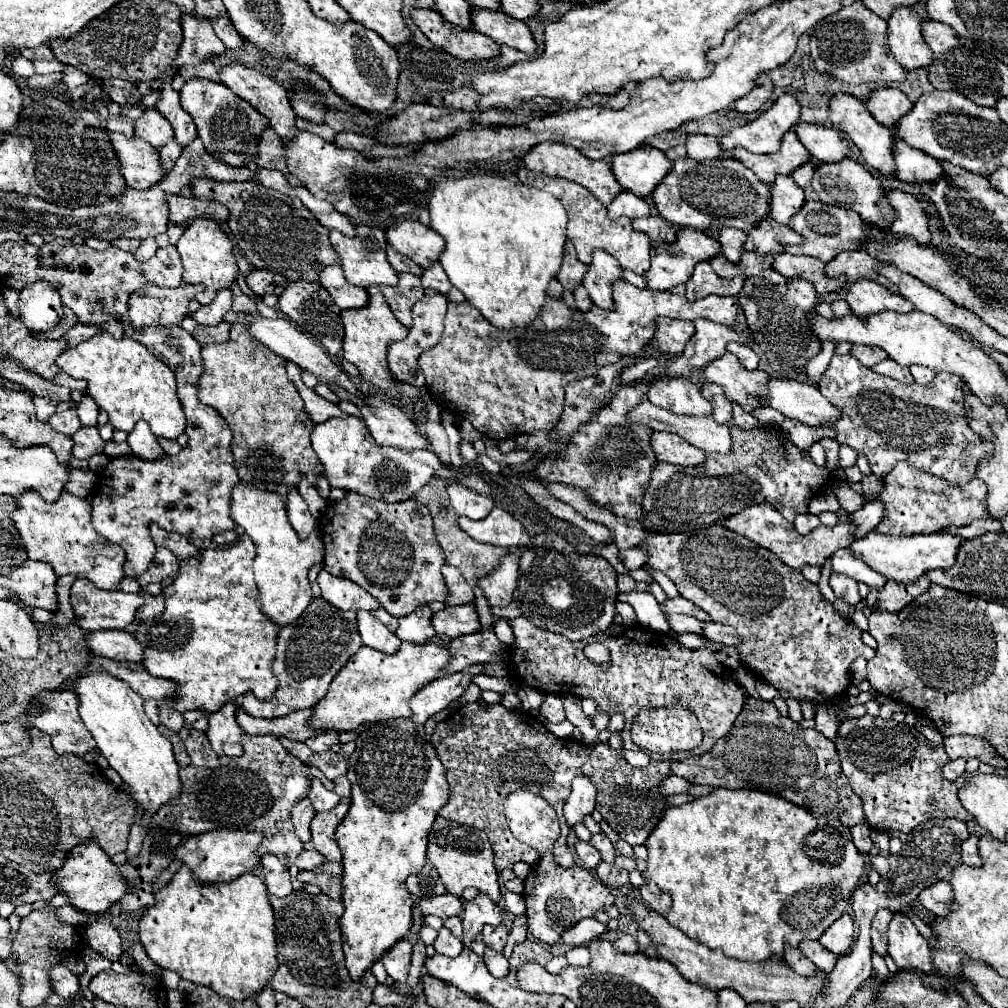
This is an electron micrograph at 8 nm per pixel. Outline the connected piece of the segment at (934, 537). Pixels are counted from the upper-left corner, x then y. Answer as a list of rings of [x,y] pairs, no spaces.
[[[872,530],[864,538],[854,540],[850,544],[850,552],[860,556],[872,570],[880,572],[886,578],[892,578],[898,582],[914,582],[926,570],[950,568],[952,562],[956,560],[956,550],[960,542],[962,540],[958,536],[944,534],[944,532],[916,534],[916,536],[886,536],[886,534]]]

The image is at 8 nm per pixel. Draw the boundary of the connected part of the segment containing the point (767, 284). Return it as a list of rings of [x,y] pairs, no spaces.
[[[748,276],[744,280],[744,286],[742,286],[742,292],[738,294],[738,302],[746,314],[746,322],[748,322],[748,328],[752,328],[754,332],[758,332],[758,346],[756,350],[760,352],[760,356],[764,358],[762,360],[762,368],[770,374],[774,374],[776,378],[788,378],[788,380],[798,380],[798,382],[810,382],[804,368],[806,368],[806,362],[810,358],[814,358],[818,352],[820,352],[820,344],[816,344],[816,338],[812,338],[810,330],[808,330],[808,322],[804,322],[804,314],[808,310],[814,310],[816,304],[820,304],[820,298],[814,290],[814,286],[808,282],[808,280],[788,280],[786,284],[774,284],[766,278],[754,278],[754,276]]]

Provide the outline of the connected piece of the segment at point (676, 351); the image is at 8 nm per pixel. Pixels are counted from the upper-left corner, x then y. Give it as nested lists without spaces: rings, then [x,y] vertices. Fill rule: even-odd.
[[[656,318],[656,332],[654,332],[654,346],[662,354],[680,356],[684,344],[694,334],[694,324],[686,320],[672,320],[672,318]]]

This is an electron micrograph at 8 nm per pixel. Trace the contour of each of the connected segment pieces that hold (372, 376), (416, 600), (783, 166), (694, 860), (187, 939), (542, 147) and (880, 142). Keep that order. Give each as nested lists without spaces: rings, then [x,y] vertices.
[[[368,286],[368,304],[364,308],[352,308],[352,310],[342,310],[342,322],[344,322],[344,360],[352,362],[358,370],[360,370],[360,376],[374,384],[376,388],[384,390],[386,394],[392,394],[392,392],[404,392],[406,396],[414,396],[418,394],[418,398],[422,396],[420,394],[420,388],[416,386],[402,386],[398,388],[394,378],[390,376],[390,370],[388,370],[388,364],[386,364],[386,346],[390,340],[402,340],[408,336],[408,328],[406,326],[400,326],[400,322],[396,322],[396,316],[392,314],[390,306],[384,302],[384,294],[380,292],[378,286]]]
[[[348,490],[344,500],[330,504],[324,518],[320,520],[326,548],[324,568],[332,576],[360,584],[396,618],[420,604],[446,600],[448,592],[440,574],[444,550],[436,542],[432,516],[424,504],[414,498],[390,504]]]
[[[790,130],[784,134],[780,150],[774,154],[752,154],[744,148],[734,148],[734,150],[720,150],[720,160],[724,158],[732,158],[742,162],[746,168],[750,168],[762,182],[772,184],[776,174],[792,174],[792,170],[796,170],[796,166],[804,164],[810,160],[808,150],[804,148],[804,144],[798,140],[798,136]]]
[[[714,788],[714,792],[710,792],[708,796],[696,798],[678,808],[668,808],[664,812],[664,818],[658,822],[658,826],[648,836],[646,848],[648,848],[648,868],[642,872],[646,886],[640,888],[640,896],[646,902],[646,906],[652,908],[654,912],[662,914],[664,918],[668,918],[668,922],[672,926],[680,928],[688,938],[692,938],[708,948],[720,948],[728,958],[742,960],[742,962],[762,962],[762,960],[768,960],[772,954],[782,956],[784,944],[798,946],[798,942],[804,938],[818,940],[830,924],[834,924],[842,914],[846,914],[850,910],[852,892],[860,884],[864,884],[864,878],[866,878],[866,858],[856,850],[848,826],[844,826],[838,820],[828,818],[828,816],[814,818],[808,810],[788,802],[786,798],[772,796],[772,794],[760,792],[760,790],[748,790],[748,788],[744,788],[744,790]]]
[[[184,864],[174,878],[156,892],[156,904],[146,908],[138,924],[140,942],[154,964],[178,972],[182,978],[212,988],[216,994],[244,1000],[260,992],[276,972],[276,934],[274,934],[274,910],[268,900],[266,884],[260,876],[248,872],[240,878],[218,884],[202,884],[194,878],[192,870]]]
[[[542,142],[542,144],[536,144],[530,152],[526,152],[522,156],[522,160],[524,160],[526,168],[530,168],[530,170],[578,182],[580,186],[584,186],[586,190],[596,194],[596,198],[604,206],[608,206],[608,202],[612,202],[612,198],[618,192],[622,192],[622,186],[616,182],[616,178],[612,178],[608,160],[590,160],[584,154],[580,154],[580,150],[576,150],[574,146],[564,146],[564,144],[556,144],[556,142]]]
[[[836,94],[836,96],[830,98],[828,116],[830,116],[832,126],[836,130],[842,130],[858,146],[858,150],[862,152],[864,162],[868,166],[872,166],[874,170],[880,170],[886,176],[894,174],[894,162],[892,162],[892,142],[894,142],[894,138],[892,138],[892,132],[890,132],[890,128],[882,126],[880,122],[876,122],[872,118],[872,114],[866,110],[864,102],[860,102],[852,94]]]

